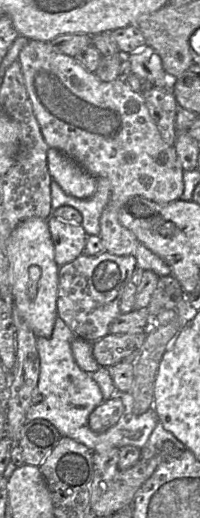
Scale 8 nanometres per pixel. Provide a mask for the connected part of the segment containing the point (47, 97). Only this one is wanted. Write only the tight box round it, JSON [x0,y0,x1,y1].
[18,40,184,256]

